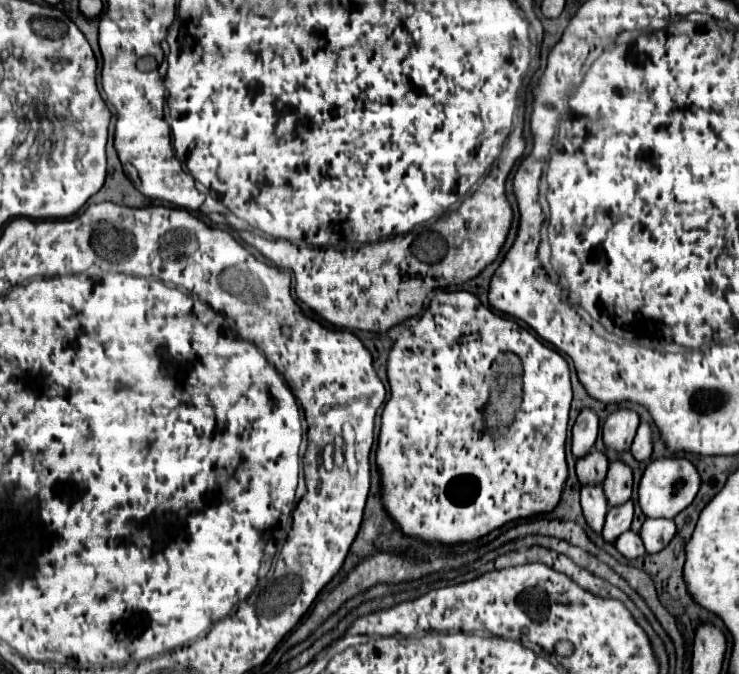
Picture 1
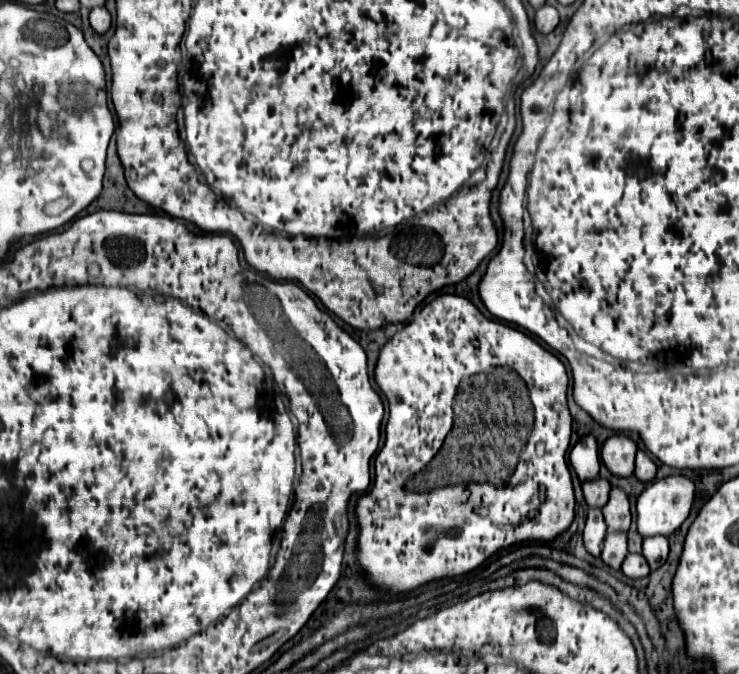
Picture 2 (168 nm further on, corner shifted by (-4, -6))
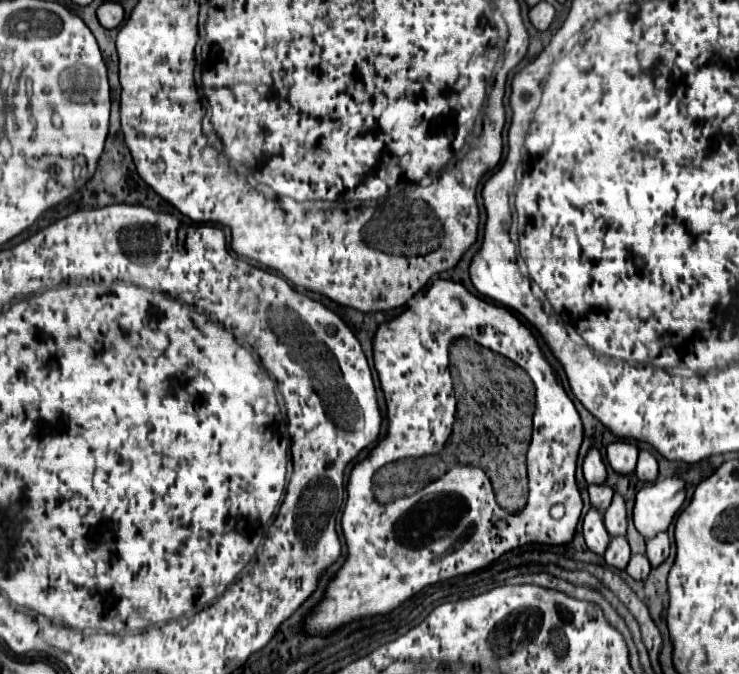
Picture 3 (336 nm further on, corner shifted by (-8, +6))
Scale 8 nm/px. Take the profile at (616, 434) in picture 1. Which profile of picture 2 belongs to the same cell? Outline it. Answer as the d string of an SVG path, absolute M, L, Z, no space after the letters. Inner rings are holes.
M614 434L604 442L600 456L612 474L630 476L634 472L636 450L638 450L638 446L632 438L624 436L624 434Z

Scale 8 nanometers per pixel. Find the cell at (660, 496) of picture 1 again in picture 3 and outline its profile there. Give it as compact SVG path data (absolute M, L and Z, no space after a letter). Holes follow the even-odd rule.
M676 476L648 484L636 494L632 514L636 530L644 538L666 532L684 500L686 500L684 482Z

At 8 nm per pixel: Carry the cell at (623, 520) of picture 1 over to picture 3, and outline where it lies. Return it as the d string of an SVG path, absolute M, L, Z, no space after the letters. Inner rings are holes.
M616 536L612 538L606 554L604 554L604 560L608 566L614 566L618 570L624 570L628 560L630 560L630 546L628 546L628 540L624 536Z

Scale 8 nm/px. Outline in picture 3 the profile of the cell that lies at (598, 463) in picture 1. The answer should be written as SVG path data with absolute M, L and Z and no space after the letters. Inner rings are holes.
M600 484L600 486L588 486L588 492L590 492L590 502L596 510L604 512L610 502L612 502L612 496L614 496L614 490L608 486L608 484Z

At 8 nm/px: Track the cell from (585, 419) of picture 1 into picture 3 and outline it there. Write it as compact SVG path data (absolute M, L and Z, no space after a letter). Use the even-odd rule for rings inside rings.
M592 448L584 460L584 478L588 484L604 484L606 482L606 466L600 454Z

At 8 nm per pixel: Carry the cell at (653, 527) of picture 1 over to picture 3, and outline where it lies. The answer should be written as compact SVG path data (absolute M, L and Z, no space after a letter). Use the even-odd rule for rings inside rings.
M658 534L658 536L654 536L654 538L650 538L648 542L646 542L646 546L648 546L648 552L646 552L646 556L648 556L648 560L650 560L650 564L652 564L652 568L656 568L656 566L660 566L666 558L668 558L668 552L670 552L670 542L668 542L668 534Z

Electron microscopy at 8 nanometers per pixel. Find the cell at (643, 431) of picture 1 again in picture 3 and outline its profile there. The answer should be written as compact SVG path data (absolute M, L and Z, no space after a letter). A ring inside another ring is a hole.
M648 450L640 452L638 466L636 466L636 476L642 482L654 482L658 478L658 462L656 462L656 458Z

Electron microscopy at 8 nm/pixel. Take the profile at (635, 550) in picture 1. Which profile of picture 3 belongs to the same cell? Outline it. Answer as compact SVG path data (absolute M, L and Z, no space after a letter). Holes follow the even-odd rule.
M634 554L632 558L630 558L630 562L628 562L628 568L626 568L626 572L634 578L634 580L646 580L648 578L648 574L650 574L650 562L648 562L648 558L644 556L644 554Z

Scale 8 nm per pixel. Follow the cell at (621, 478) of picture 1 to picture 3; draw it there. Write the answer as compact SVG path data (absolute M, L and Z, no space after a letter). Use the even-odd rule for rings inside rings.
M620 494L614 496L610 508L604 512L604 524L610 536L626 536L626 506Z

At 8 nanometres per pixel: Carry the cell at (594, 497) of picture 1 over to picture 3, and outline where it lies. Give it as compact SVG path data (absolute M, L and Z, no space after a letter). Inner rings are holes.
M590 508L588 514L584 516L584 540L588 544L588 548L598 554L598 556L604 556L608 544L610 544L610 536L604 528L604 520L602 520L602 514L596 510L596 508Z

